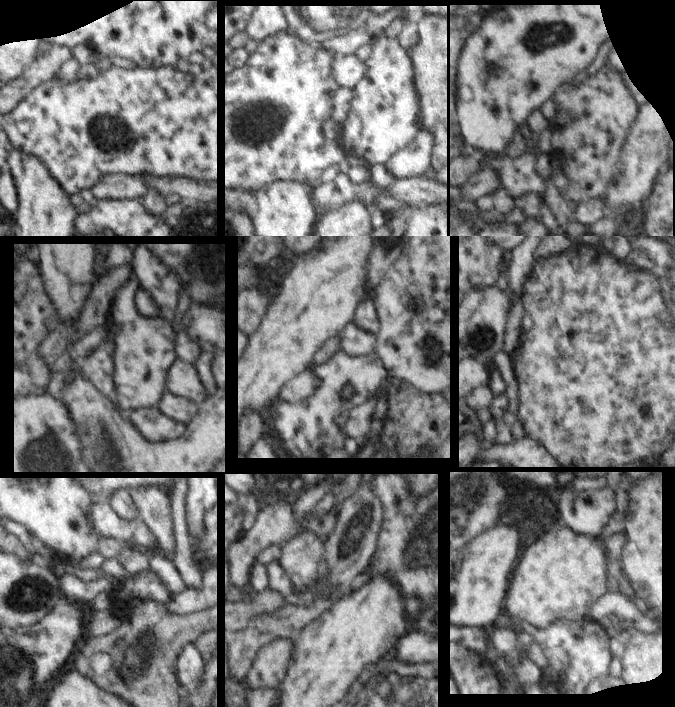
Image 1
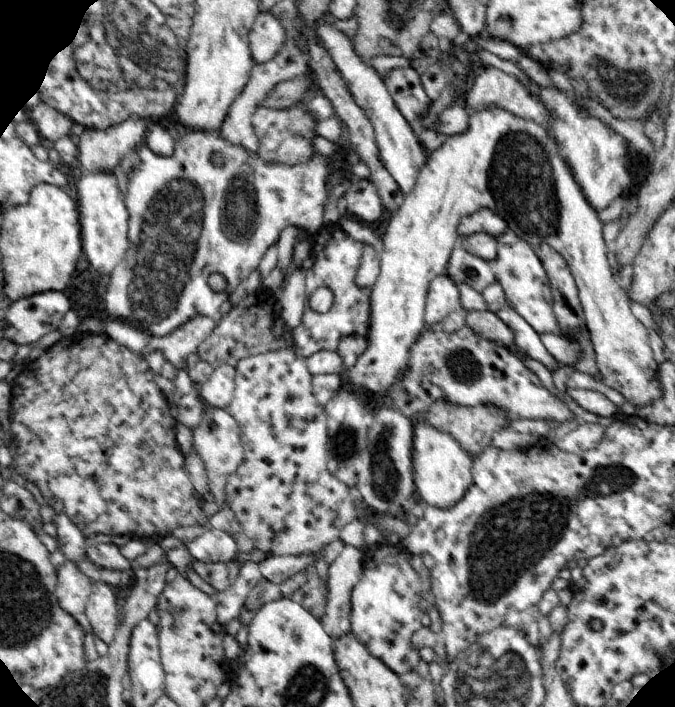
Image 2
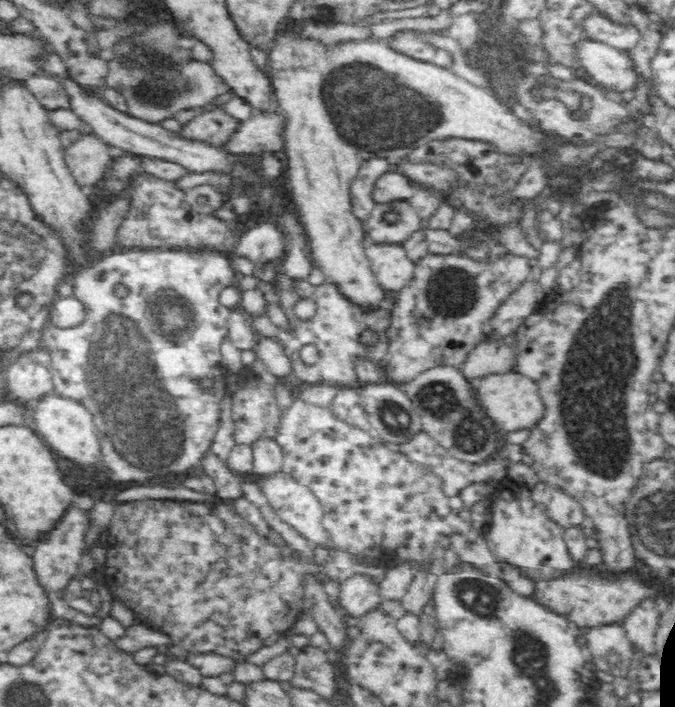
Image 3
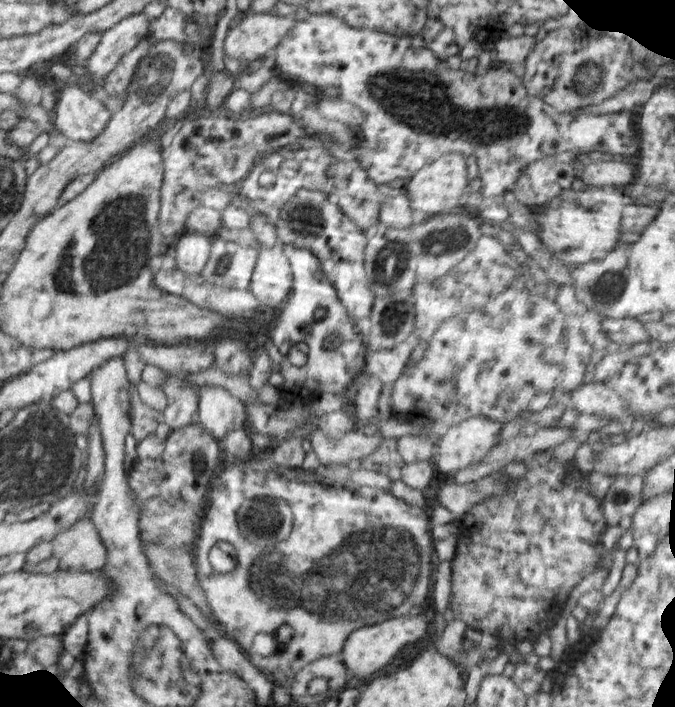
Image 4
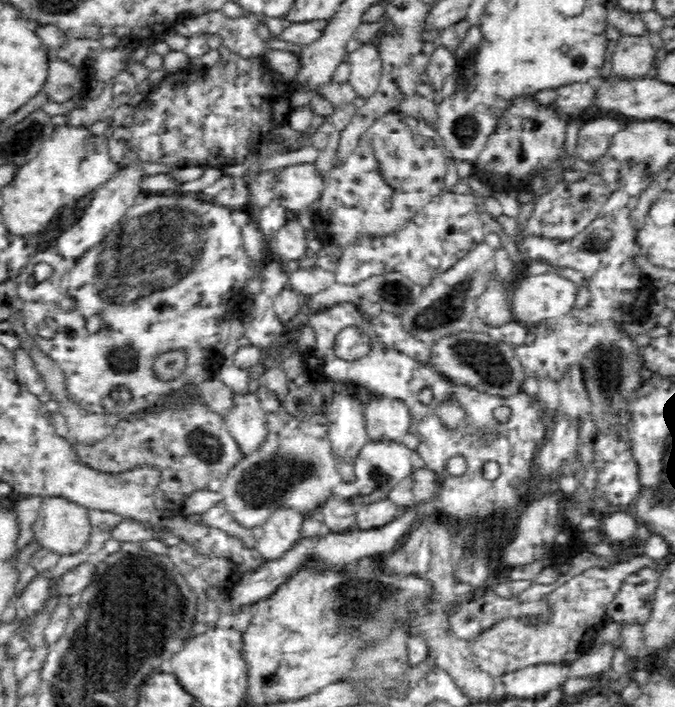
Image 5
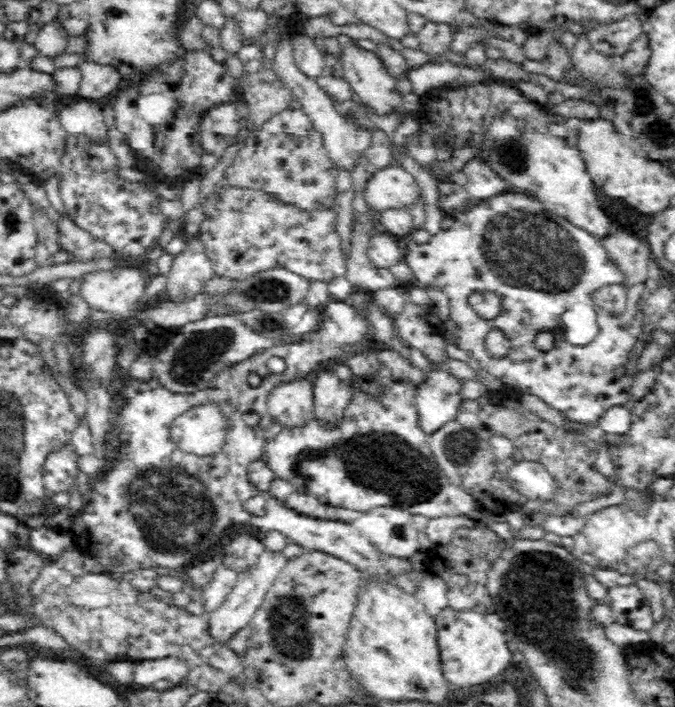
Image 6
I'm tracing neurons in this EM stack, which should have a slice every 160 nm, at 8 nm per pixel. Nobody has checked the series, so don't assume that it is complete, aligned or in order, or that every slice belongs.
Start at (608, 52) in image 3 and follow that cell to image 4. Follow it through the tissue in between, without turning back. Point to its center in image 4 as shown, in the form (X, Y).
(112, 44)

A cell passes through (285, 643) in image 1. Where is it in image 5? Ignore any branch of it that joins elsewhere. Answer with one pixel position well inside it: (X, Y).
(60, 525)

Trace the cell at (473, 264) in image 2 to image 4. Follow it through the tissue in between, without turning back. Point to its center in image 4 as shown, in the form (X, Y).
(227, 265)

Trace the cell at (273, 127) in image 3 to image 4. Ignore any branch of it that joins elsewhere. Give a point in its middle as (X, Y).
(151, 670)

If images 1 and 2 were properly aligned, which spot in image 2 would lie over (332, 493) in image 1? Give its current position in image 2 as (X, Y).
(278, 226)

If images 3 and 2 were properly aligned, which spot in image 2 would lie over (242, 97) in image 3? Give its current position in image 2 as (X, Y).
(435, 78)

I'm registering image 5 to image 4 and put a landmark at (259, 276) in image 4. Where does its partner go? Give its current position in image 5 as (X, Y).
(382, 449)

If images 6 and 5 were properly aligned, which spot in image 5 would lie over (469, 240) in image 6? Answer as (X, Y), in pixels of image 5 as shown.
(211, 232)

